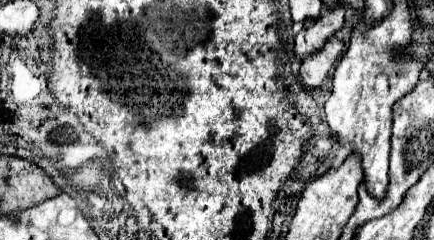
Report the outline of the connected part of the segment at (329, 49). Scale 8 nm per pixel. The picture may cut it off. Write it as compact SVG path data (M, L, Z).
M334 34L334 36L330 36L330 40L326 40L326 44L318 52L314 52L302 60L300 76L308 88L316 88L326 80L330 68L336 64L336 60L342 52L342 46L344 44Z

